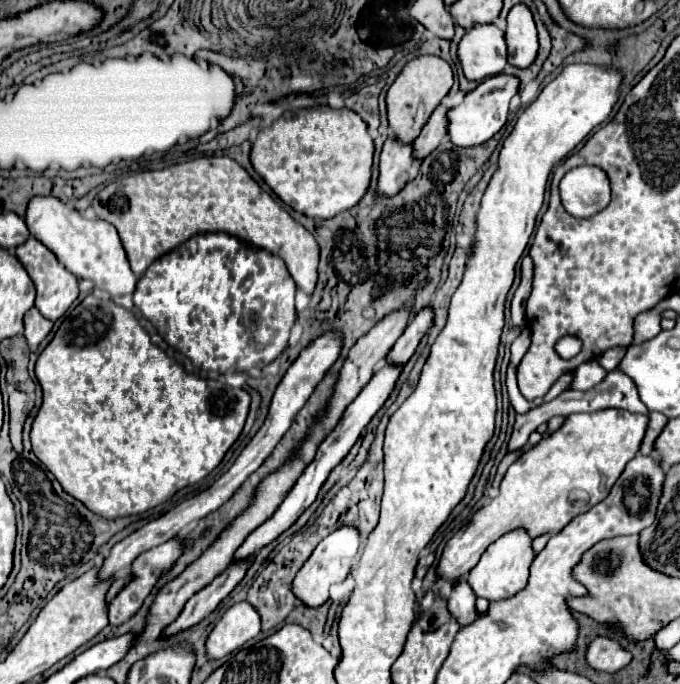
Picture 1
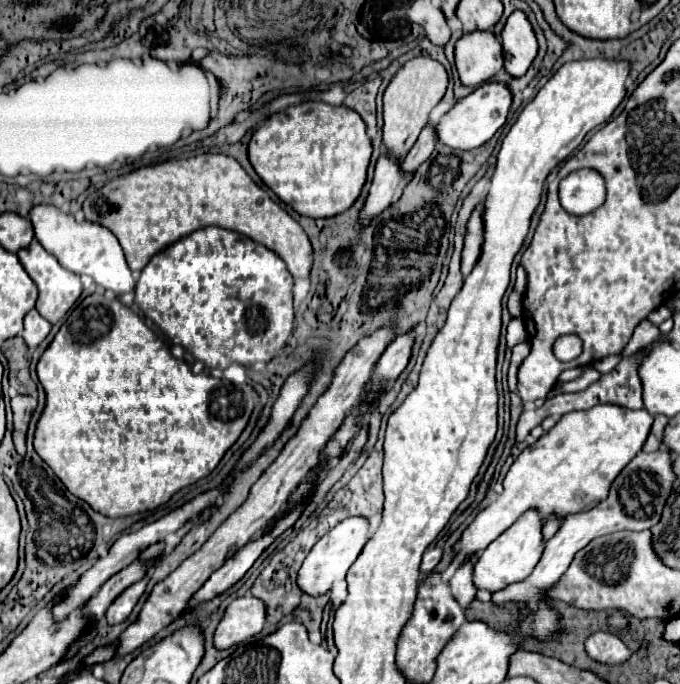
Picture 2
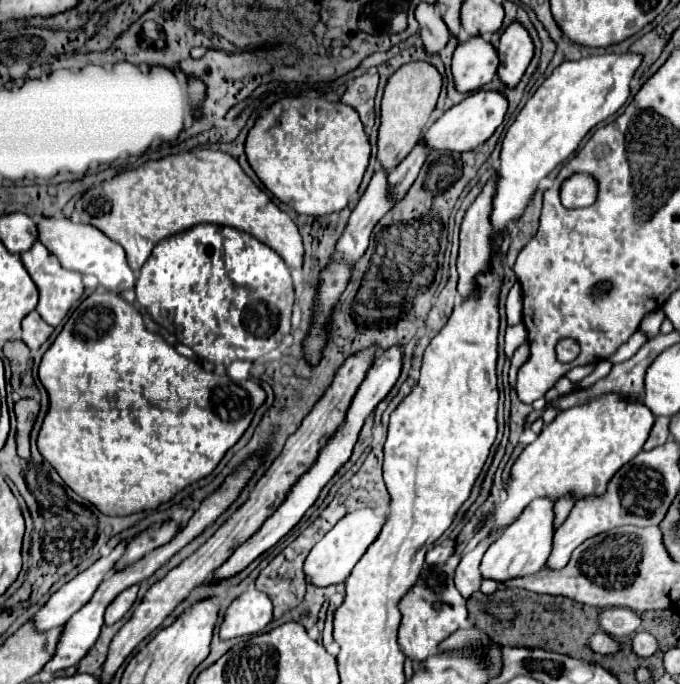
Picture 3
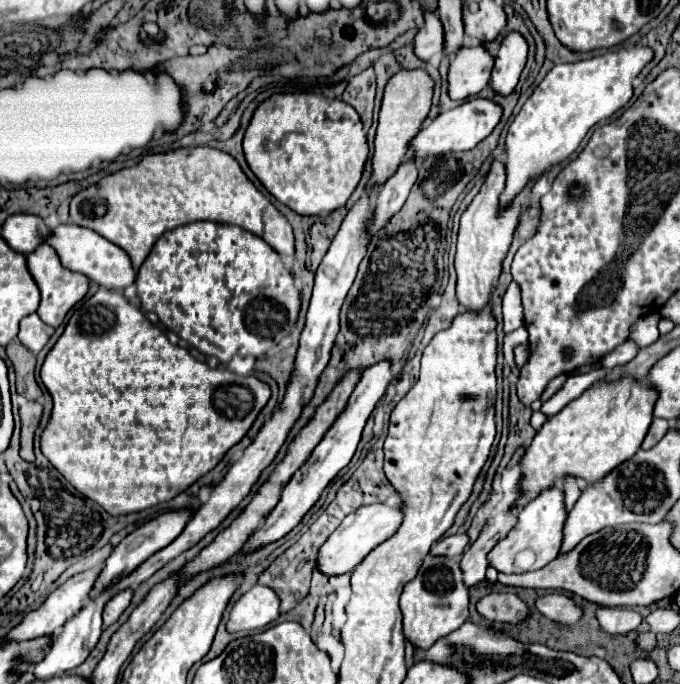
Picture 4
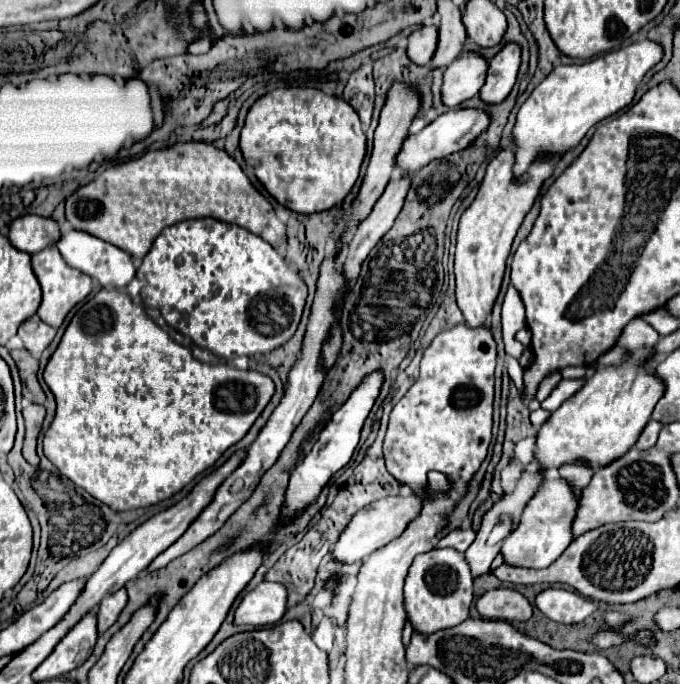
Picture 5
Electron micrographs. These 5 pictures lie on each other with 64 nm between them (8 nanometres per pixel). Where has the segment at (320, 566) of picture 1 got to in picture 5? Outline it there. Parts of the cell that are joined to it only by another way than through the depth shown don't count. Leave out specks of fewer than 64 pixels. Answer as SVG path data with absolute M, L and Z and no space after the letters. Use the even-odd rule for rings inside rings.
M416 494L410 496L388 496L382 500L376 500L368 506L364 506L360 512L356 512L356 518L352 518L352 522L348 524L348 528L344 528L344 532L340 534L340 540L336 542L336 546L332 548L334 556L342 562L360 562L366 556L370 556L374 550L386 546L388 542L392 542L394 538L398 538L406 524L410 524L414 518L418 518L420 510L422 510L422 498Z

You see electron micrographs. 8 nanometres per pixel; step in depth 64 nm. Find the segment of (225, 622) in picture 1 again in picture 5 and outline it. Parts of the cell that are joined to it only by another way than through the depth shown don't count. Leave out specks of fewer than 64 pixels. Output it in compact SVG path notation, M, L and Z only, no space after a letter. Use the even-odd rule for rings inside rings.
M260 582L252 592L244 596L236 608L234 624L270 626L276 624L288 608L288 590L278 582Z

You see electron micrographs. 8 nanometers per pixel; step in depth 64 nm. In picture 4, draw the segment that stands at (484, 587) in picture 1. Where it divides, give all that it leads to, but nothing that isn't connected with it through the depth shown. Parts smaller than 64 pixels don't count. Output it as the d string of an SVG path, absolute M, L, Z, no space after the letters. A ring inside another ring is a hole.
M558 486L542 490L520 510L514 530L492 548L490 566L494 566L498 572L530 572L544 568L560 554L566 518L568 510L564 504L564 490Z

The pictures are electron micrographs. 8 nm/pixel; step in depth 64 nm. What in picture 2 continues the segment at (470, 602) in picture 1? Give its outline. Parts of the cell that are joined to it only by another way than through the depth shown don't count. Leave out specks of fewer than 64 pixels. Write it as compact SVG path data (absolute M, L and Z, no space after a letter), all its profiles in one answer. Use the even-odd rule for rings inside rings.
M472 554L468 556L468 560L464 560L456 574L452 576L450 580L450 588L456 596L456 600L460 600L460 606L466 608L472 598L476 596L476 584L474 584L474 566L476 566L476 560L478 560L478 554Z

